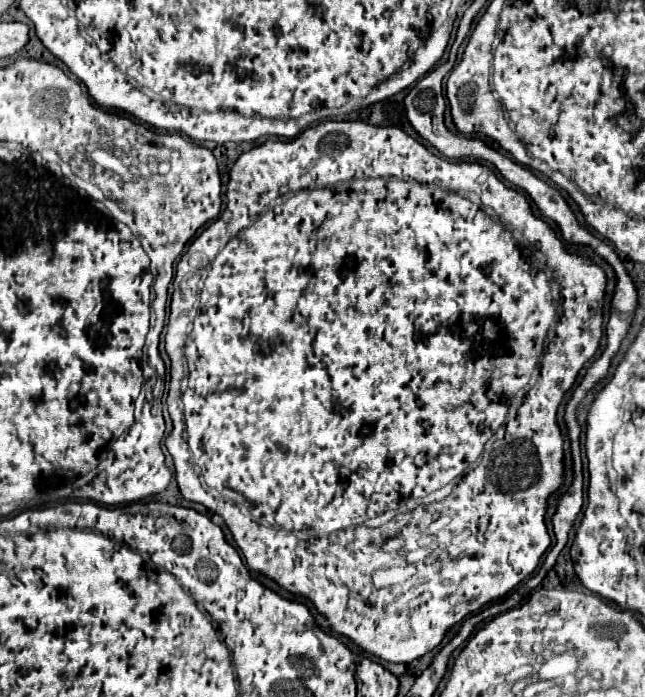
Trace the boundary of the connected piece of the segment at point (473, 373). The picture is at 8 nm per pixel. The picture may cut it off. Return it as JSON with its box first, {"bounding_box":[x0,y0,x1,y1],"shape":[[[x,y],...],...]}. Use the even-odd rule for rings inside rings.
{"bounding_box":[165,121,605,663],"shape":[[[325,121],[325,123],[319,123],[317,127],[305,129],[301,135],[297,135],[295,139],[289,139],[289,141],[273,141],[273,139],[267,139],[263,145],[245,151],[245,153],[235,161],[235,165],[233,165],[233,169],[231,169],[231,179],[229,179],[225,197],[227,197],[227,207],[225,207],[225,211],[223,211],[223,213],[221,213],[221,215],[219,215],[219,217],[217,217],[217,219],[215,219],[215,221],[213,221],[213,223],[211,223],[211,225],[191,243],[191,245],[189,245],[187,253],[185,253],[183,259],[179,261],[179,265],[177,265],[177,275],[175,275],[175,283],[173,283],[175,291],[173,291],[173,295],[171,295],[171,307],[169,307],[169,309],[171,309],[171,315],[169,315],[167,335],[165,335],[165,351],[167,351],[169,357],[171,357],[171,385],[169,385],[167,405],[169,405],[169,415],[171,415],[171,419],[173,419],[173,431],[171,431],[171,435],[167,437],[165,445],[167,445],[167,451],[169,451],[171,457],[173,457],[173,463],[175,463],[175,479],[177,479],[179,491],[181,491],[181,495],[183,495],[187,501],[201,503],[201,505],[207,507],[209,511],[221,515],[221,517],[225,519],[225,524],[230,529],[236,545],[243,551],[249,569],[251,569],[251,571],[257,571],[257,573],[261,573],[261,575],[265,575],[265,577],[269,577],[269,579],[275,581],[279,587],[283,587],[285,591],[293,593],[293,595],[297,595],[297,597],[307,597],[307,599],[311,601],[311,605],[329,621],[331,633],[337,633],[337,635],[347,637],[347,639],[353,641],[361,651],[365,651],[365,653],[369,653],[369,655],[373,655],[373,657],[377,657],[377,659],[381,659],[381,661],[409,663],[409,661],[413,661],[413,659],[417,659],[417,657],[421,657],[421,655],[425,655],[425,653],[429,653],[429,651],[433,651],[433,649],[441,643],[441,639],[445,637],[445,633],[447,633],[447,629],[449,629],[451,625],[459,623],[461,619],[465,619],[469,613],[477,611],[477,609],[483,607],[485,603],[503,597],[503,595],[509,593],[515,585],[519,585],[525,577],[529,577],[529,575],[535,571],[535,567],[539,565],[541,555],[547,551],[551,539],[549,539],[549,533],[547,533],[547,527],[545,527],[545,521],[543,521],[543,513],[545,513],[549,495],[551,495],[553,491],[557,491],[557,489],[561,487],[561,483],[563,483],[563,437],[561,437],[561,433],[559,433],[559,425],[557,425],[555,413],[557,413],[557,407],[559,407],[559,403],[561,403],[563,393],[573,385],[573,381],[577,379],[577,373],[581,371],[581,367],[593,357],[593,353],[595,353],[597,347],[599,347],[599,339],[601,339],[601,333],[603,333],[603,327],[601,327],[601,325],[603,325],[603,313],[601,313],[601,309],[603,309],[605,273],[603,273],[601,267],[593,265],[589,259],[579,257],[579,255],[575,255],[575,253],[569,253],[567,247],[563,245],[563,241],[553,233],[553,229],[551,229],[545,221],[537,219],[537,217],[531,213],[531,205],[529,205],[527,197],[525,197],[523,193],[519,193],[519,191],[515,191],[515,189],[503,185],[503,183],[495,177],[495,173],[493,173],[489,167],[479,165],[479,163],[455,163],[455,161],[447,161],[447,159],[443,159],[443,157],[437,157],[437,155],[433,155],[427,147],[423,147],[419,141],[415,141],[413,137],[409,137],[407,133],[403,133],[403,131],[397,129],[397,127],[375,127],[375,125],[361,123],[361,121]],[[471,181],[475,183],[475,189],[479,189],[479,195],[481,195],[481,197],[479,197],[475,191],[455,193],[455,191],[459,191],[459,189],[463,187],[463,183],[471,183]],[[467,197],[477,197],[477,203],[469,201]],[[491,211],[497,213],[497,217],[499,217],[501,223],[495,221],[495,219],[489,215]],[[505,225],[507,225],[507,227],[515,227],[515,229],[527,233],[527,239],[545,255],[545,265],[553,271],[553,279],[559,283],[559,291],[561,291],[561,301],[559,301],[559,303],[561,303],[561,307],[563,307],[563,315],[561,315],[561,319],[559,319],[559,349],[557,349],[555,353],[553,353],[553,351],[551,351],[551,353],[543,353],[543,341],[545,341],[545,335],[547,335],[547,327],[555,321],[555,307],[553,307],[553,299],[551,299],[551,293],[549,293],[547,277],[545,277],[541,265],[537,263],[537,259],[535,259],[531,247],[521,247],[521,245],[515,241],[513,233],[511,233]],[[183,343],[185,343],[185,361],[187,361],[187,371],[189,371],[185,393],[183,393],[183,355],[181,355]],[[539,359],[541,359],[539,379],[537,379],[537,383],[531,387],[531,391],[525,395],[525,399],[523,399],[523,403],[521,403],[521,407],[519,407],[519,411],[517,411],[517,415],[515,415],[515,421],[509,423],[509,429],[507,429],[505,437],[503,437],[501,441],[493,441],[491,449],[485,451],[485,453],[481,455],[485,443],[493,437],[493,433],[495,433],[495,431],[503,425],[503,421],[505,421],[505,415],[507,415],[507,399],[511,399],[511,397],[515,395],[517,389],[525,387],[525,385],[531,381],[533,369],[537,367]],[[479,455],[481,455],[481,459],[477,461],[477,467],[475,467],[473,471],[469,471],[465,477],[461,477],[461,481],[459,481],[459,485],[453,489],[451,497],[431,503],[426,508],[418,506],[420,502],[415,499],[424,498],[425,495],[429,495],[431,491],[437,491],[437,489],[445,487],[449,481],[453,481],[455,477],[459,477],[459,475],[469,467],[469,463],[473,463]],[[379,515],[382,515],[382,522],[385,522],[384,525],[380,527],[371,527],[371,525],[367,525],[371,519],[375,519],[375,517],[379,517]],[[444,515],[451,517],[451,523],[445,527],[445,535],[441,535],[441,533],[437,533],[435,519],[436,517]],[[421,534],[433,535],[433,539],[431,539],[431,541],[433,541],[431,555],[427,555],[427,549],[421,547],[417,542]],[[418,562],[419,569],[417,569],[417,573],[415,573],[409,581],[405,581],[405,583],[401,584],[388,584],[388,579],[385,579],[385,570],[393,566],[404,566],[404,563],[412,564]]]}

